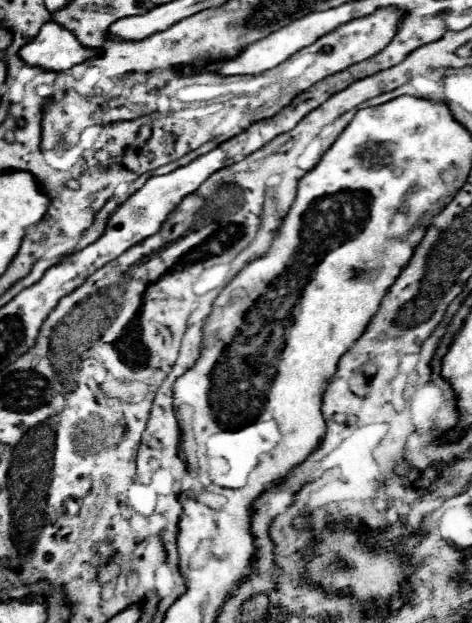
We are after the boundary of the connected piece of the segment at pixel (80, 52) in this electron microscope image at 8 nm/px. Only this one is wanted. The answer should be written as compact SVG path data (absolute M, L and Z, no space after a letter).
M47 22L41 32L17 54L29 66L59 72L85 62L87 58L99 54L99 50L81 46L69 30L61 28L57 22Z

